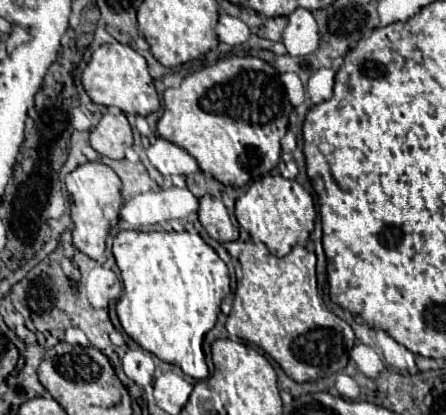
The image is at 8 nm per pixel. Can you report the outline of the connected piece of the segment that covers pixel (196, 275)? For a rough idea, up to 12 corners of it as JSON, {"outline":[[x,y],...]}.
{"outline":[[191,232],[115,236],[123,330],[209,376],[203,336],[229,294]]}

